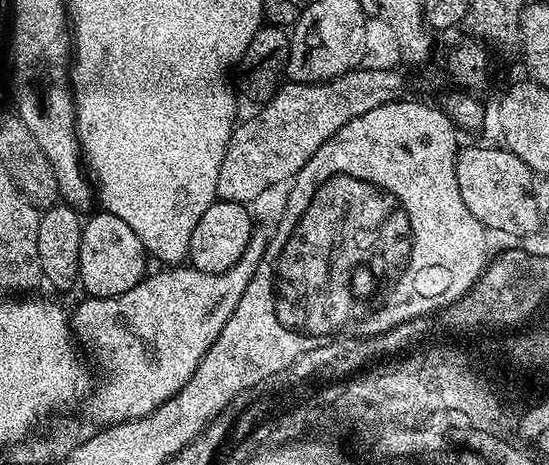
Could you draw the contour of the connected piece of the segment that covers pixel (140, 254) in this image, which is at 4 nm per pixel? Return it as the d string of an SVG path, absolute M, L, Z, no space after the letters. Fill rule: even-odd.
M92 212L90 214L92 217L82 222L83 234L77 281L80 286L83 284L82 292L93 297L125 295L125 291L137 287L137 283L143 280L148 272L149 254L141 239L137 239L133 227L129 227L129 223L117 219L115 213L98 212Z

